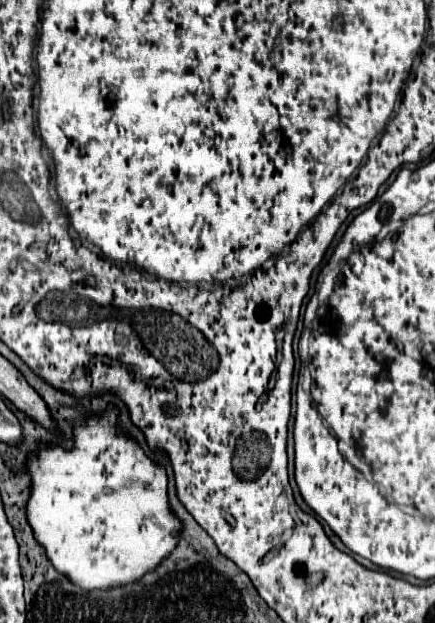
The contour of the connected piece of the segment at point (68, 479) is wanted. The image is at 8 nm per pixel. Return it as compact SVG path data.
M108 407L108 411L102 417L88 419L84 425L74 427L74 447L72 449L62 449L62 447L56 447L56 445L42 447L38 457L30 455L30 459L28 459L28 471L30 471L30 477L32 477L32 495L30 495L28 511L26 511L28 513L28 523L32 525L38 543L46 549L46 555L52 561L52 565L56 565L56 569L68 573L68 577L72 577L72 581L78 583L86 591L106 589L110 585L124 585L124 583L132 583L132 581L140 579L144 573L154 569L156 563L160 563L164 557L168 557L168 553L172 553L172 549L176 545L176 533L180 531L180 521L176 521L176 517L172 517L172 511L168 509L166 471L160 465L154 465L144 455L140 445L134 443L134 439L128 439L124 435L116 435L116 417L118 417L118 409Z

